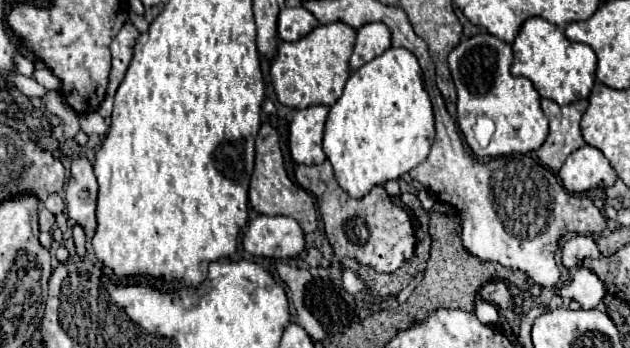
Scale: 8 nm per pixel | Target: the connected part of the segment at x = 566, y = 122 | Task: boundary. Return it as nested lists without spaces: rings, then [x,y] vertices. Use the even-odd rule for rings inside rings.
[[[541,99],[541,109],[549,119],[549,135],[537,151],[538,160],[552,171],[558,171],[575,149],[585,145],[579,121],[587,109],[587,99],[569,105],[557,105],[555,101]]]

